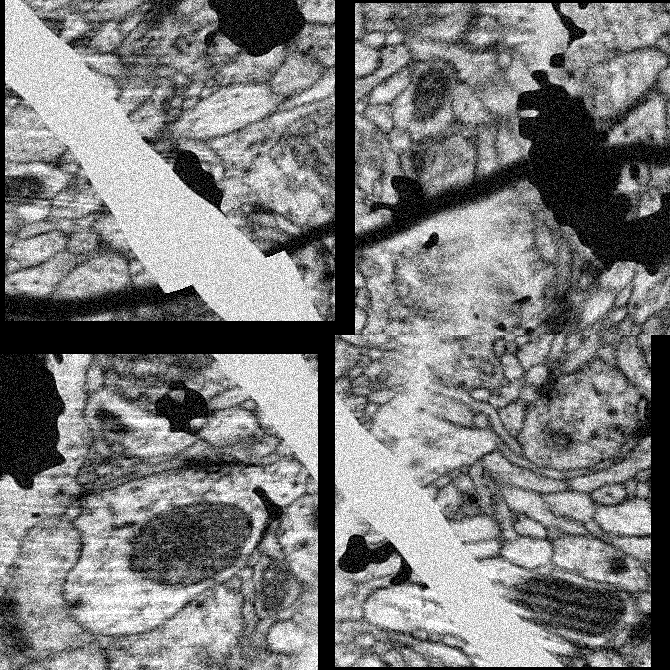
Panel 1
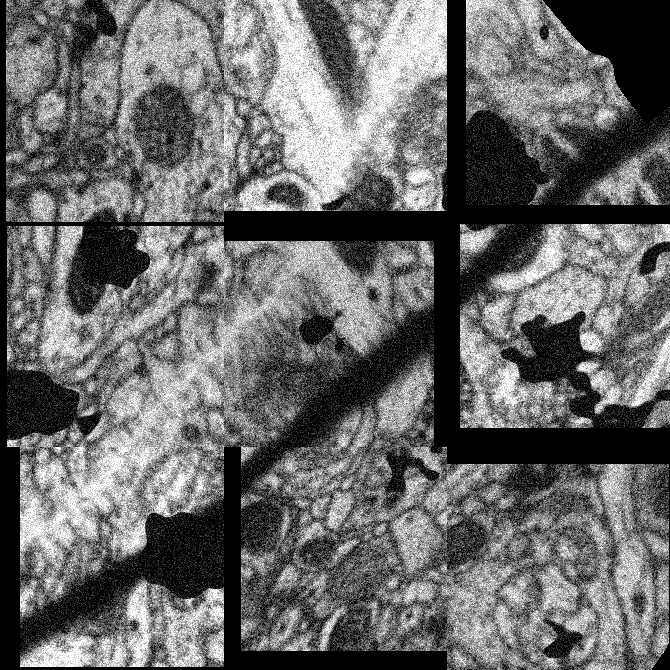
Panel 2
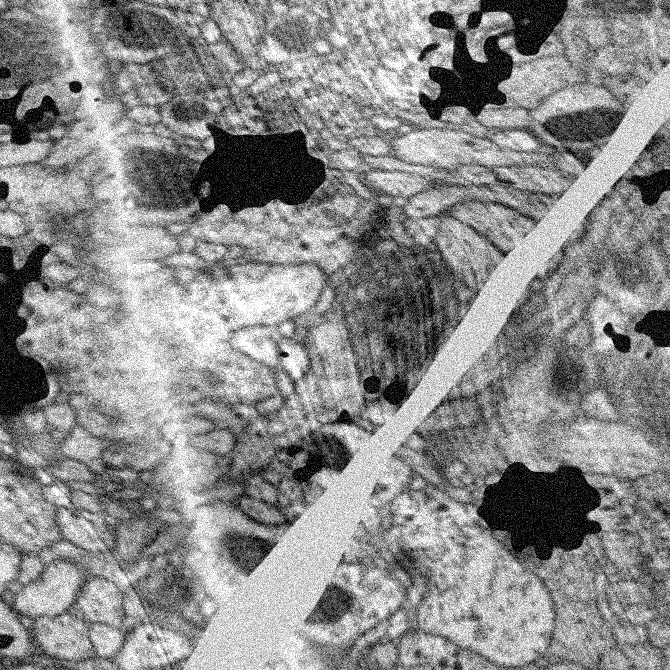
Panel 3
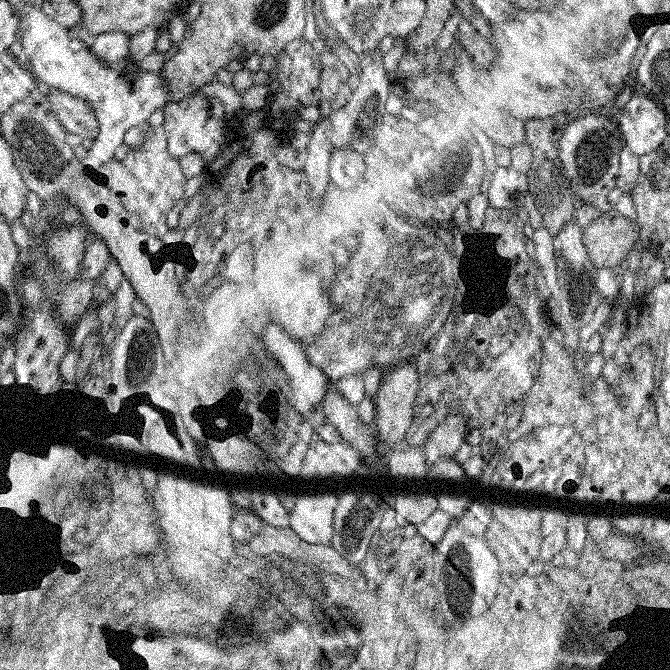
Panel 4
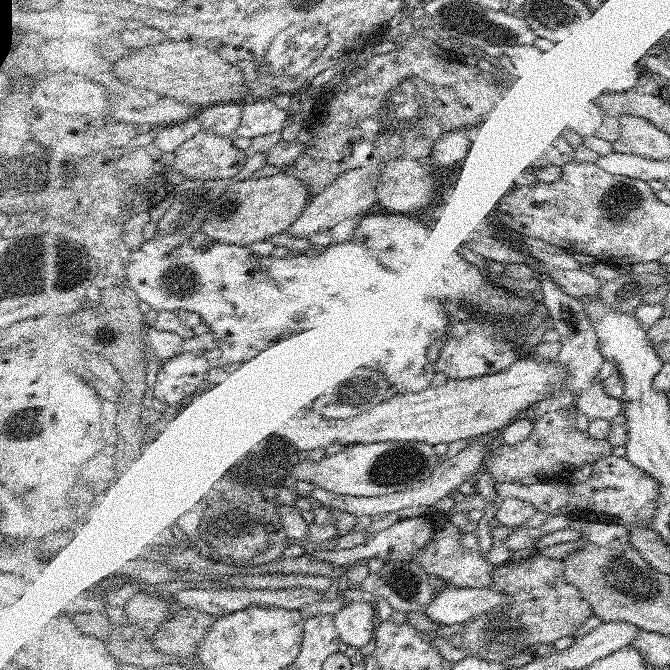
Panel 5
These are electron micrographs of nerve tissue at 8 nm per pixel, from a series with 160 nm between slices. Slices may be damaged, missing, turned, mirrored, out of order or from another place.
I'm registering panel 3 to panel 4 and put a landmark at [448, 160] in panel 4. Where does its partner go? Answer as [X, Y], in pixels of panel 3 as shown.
[151, 158]

